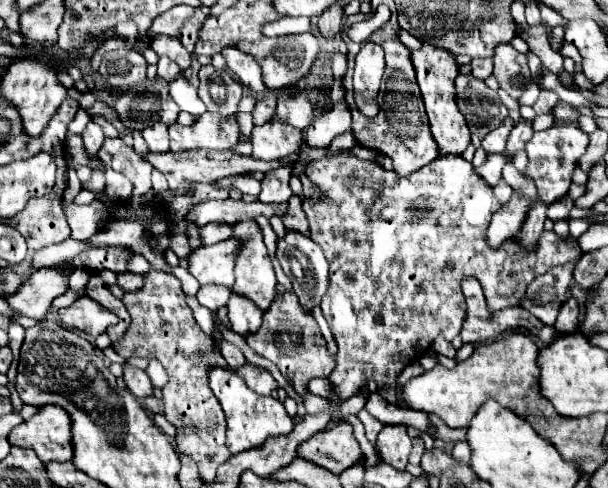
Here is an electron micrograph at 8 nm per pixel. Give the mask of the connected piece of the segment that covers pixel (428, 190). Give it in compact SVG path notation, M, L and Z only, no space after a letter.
M341 152L341 154L333 156L333 158L325 158L323 156L323 158L311 160L305 166L305 174L311 178L311 182L317 184L317 188L321 192L319 200L305 200L303 202L303 210L305 210L305 214L309 218L311 238L323 248L325 258L329 262L329 286L327 286L327 292L325 292L325 296L321 300L321 310L323 310L323 314L325 314L325 318L329 322L329 328L331 328L335 340L337 340L337 346L339 346L337 366L331 372L331 383L335 386L337 394L328 398L333 407L339 407L345 401L345 398L353 396L361 388L361 384L365 384L369 380L377 382L377 392L381 396L385 396L391 404L401 406L399 388L397 388L397 376L401 374L401 370L407 364L411 364L415 358L419 358L419 350L427 350L437 334L443 334L447 340L453 340L459 334L459 330L461 330L461 324L463 324L463 318L465 318L465 298L463 298L463 292L461 292L461 280L463 278L475 276L481 282L481 286L483 286L489 310L497 312L497 310L503 310L503 308L509 308L509 306L521 306L521 300L523 300L523 296L527 292L527 286L531 284L531 280L535 280L535 276L541 276L543 272L549 272L555 266L561 266L561 264L567 264L567 262L575 262L575 260L581 258L581 248L579 248L577 240L571 234L567 238L561 238L553 230L543 230L541 232L539 244L535 244L535 250L523 248L523 244L519 244L519 238L507 240L507 244L501 244L499 248L487 248L487 240L483 240L483 232L487 232L487 224L491 222L491 216L495 214L495 208L501 208L501 204L495 198L493 188L475 172L473 164L467 162L463 156L455 156L455 158L453 156L439 156L431 164L427 164L427 168L421 168L421 170L417 170L415 174L411 174L407 178L401 178L394 171L381 168L375 161L361 160L348 152Z

